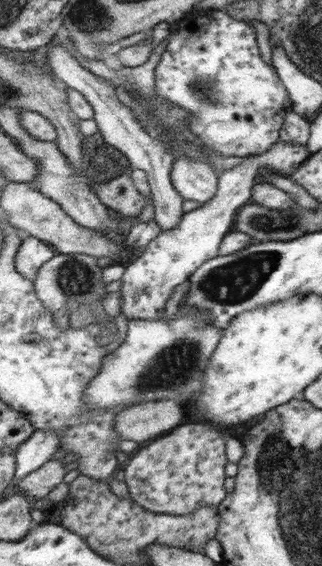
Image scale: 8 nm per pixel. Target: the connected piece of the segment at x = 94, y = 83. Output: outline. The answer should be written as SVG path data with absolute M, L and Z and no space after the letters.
M63 46L46 47L47 62L53 73L60 78L69 88L79 91L89 105L93 107L94 121L97 121L97 129L100 130L105 142L122 152L129 161L130 166L135 169L142 169L147 173L150 190L154 204L154 219L158 222L161 230L173 229L183 217L183 198L175 190L172 183L172 168L176 162L169 141L161 141L153 138L143 124L137 120L130 107L127 107L119 98L118 86L103 77L95 76L93 71L85 68L75 57Z

